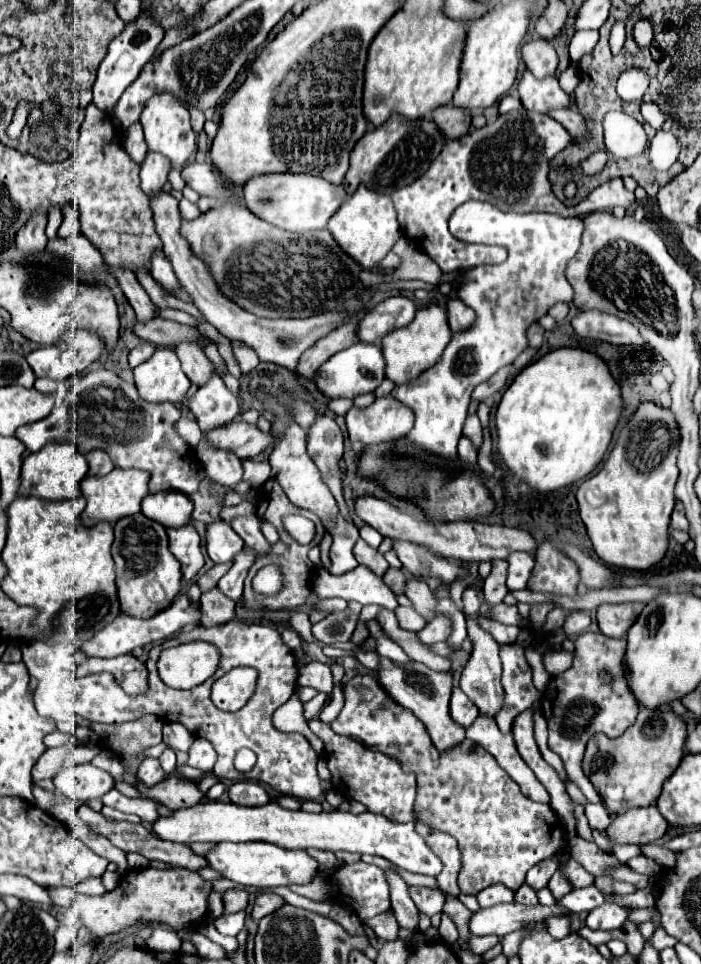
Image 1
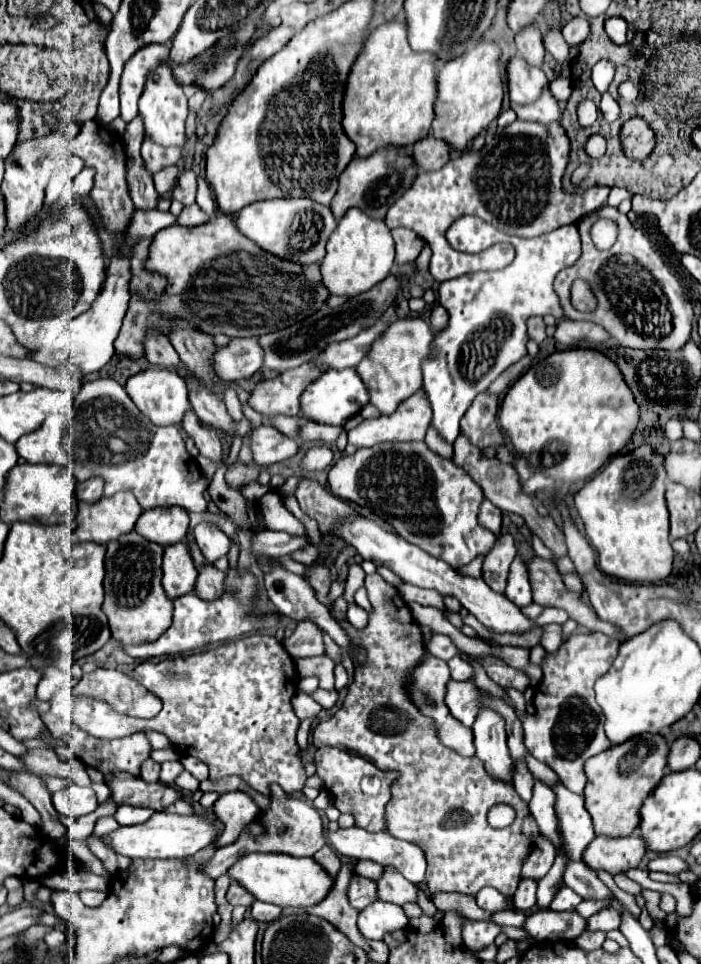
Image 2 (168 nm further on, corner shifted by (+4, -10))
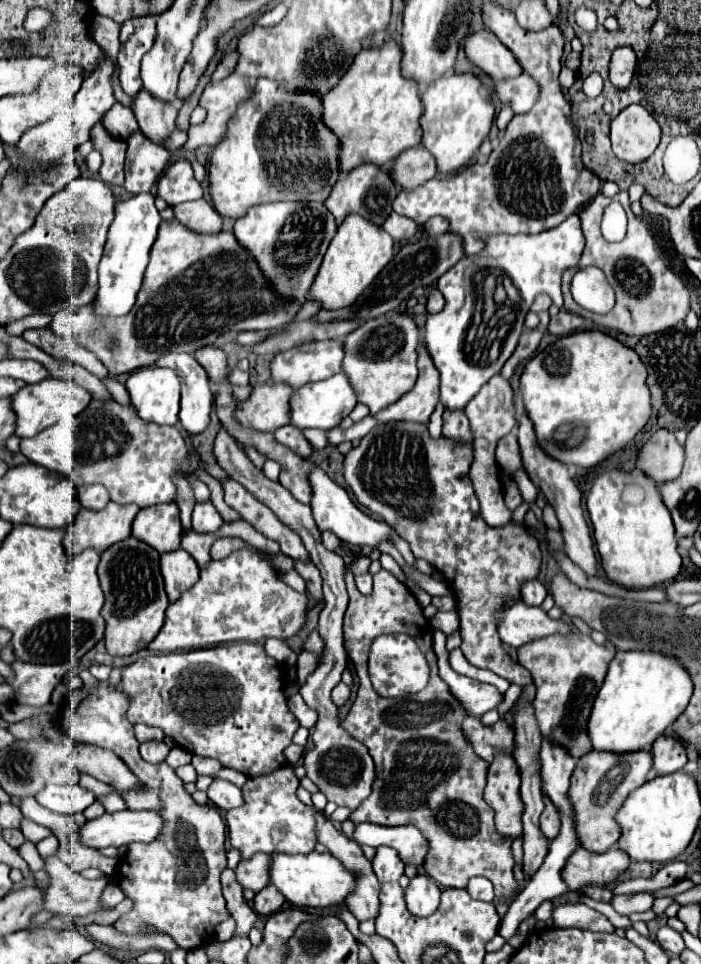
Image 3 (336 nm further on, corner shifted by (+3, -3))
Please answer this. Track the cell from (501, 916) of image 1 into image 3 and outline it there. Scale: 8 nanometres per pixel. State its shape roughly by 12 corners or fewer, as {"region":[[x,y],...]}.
{"region":[[584,903],[558,905],[556,927],[614,933],[616,927]]}

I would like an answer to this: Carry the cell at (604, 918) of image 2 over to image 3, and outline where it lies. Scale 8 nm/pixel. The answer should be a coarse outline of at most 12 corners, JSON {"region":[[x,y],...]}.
{"region":[[654,893],[616,895],[612,907],[620,915],[648,911]]}

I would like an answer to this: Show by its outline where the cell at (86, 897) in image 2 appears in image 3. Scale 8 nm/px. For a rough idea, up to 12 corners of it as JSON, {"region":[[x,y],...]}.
{"region":[[110,883],[104,891],[106,905],[116,907],[126,899],[124,891]]}

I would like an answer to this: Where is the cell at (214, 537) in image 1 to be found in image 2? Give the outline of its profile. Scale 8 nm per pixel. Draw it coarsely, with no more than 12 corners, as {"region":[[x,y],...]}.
{"region":[[215,524],[195,526],[209,564],[227,556],[231,540]]}

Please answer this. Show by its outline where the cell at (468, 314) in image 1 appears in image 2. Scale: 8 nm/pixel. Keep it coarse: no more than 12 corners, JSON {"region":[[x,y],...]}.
{"region":[[443,306],[431,312],[431,326],[435,332],[445,330],[449,314]]}

